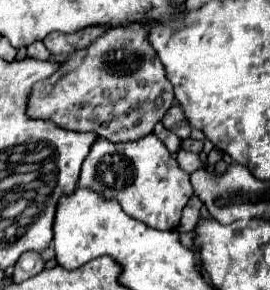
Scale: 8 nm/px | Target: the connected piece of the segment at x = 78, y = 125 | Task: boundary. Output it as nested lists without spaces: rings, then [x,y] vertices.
[[[157,22],[111,28],[107,34],[97,38],[89,48],[83,48],[69,56],[55,74],[35,84],[29,98],[29,114],[33,118],[49,118],[65,130],[97,132],[101,138],[107,138],[111,142],[137,140],[153,132],[153,126],[165,116],[165,112],[173,104],[173,86],[167,80],[159,56],[149,44],[149,32],[153,26],[157,26]]]

